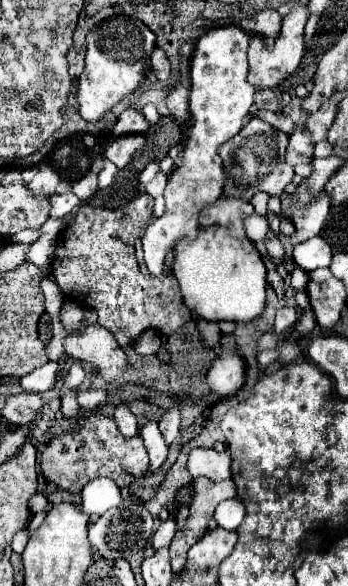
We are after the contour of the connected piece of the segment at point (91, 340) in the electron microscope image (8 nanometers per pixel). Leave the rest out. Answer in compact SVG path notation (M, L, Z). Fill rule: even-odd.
M88 324L78 332L70 332L64 338L64 348L74 360L92 362L104 374L106 382L120 378L128 366L124 350L100 324Z

